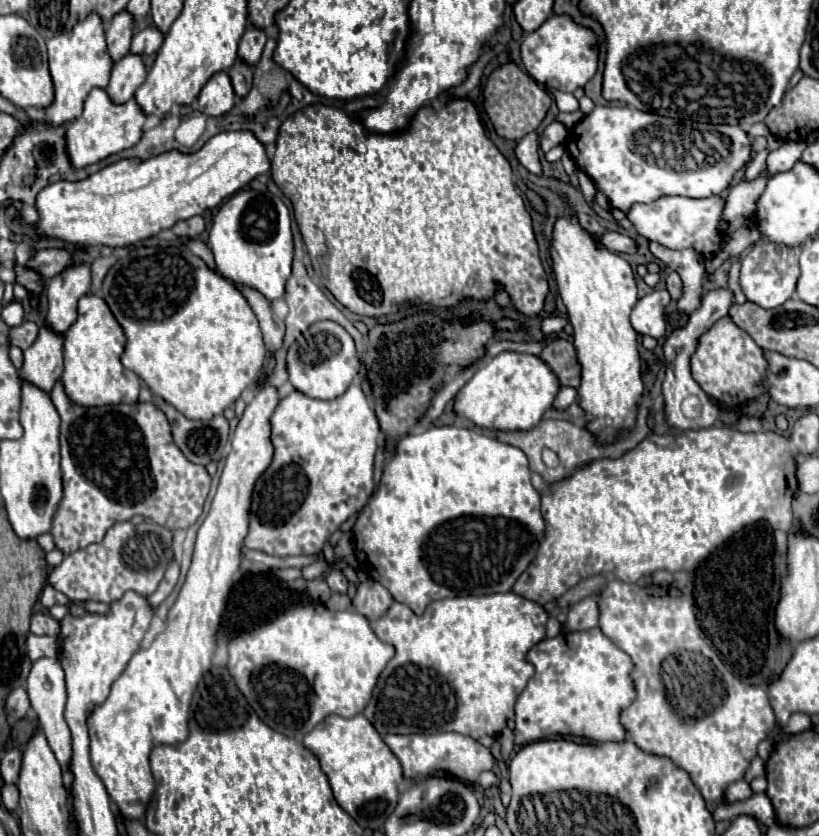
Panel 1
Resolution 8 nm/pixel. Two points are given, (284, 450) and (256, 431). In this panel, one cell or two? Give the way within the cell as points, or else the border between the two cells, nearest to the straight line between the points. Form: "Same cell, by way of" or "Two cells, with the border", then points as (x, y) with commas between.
Two cells, with the border (253, 495), (255, 483), (261, 478), (262, 472), (265, 472), (266, 468), (273, 462), (274, 447), (270, 438), (270, 420), (279, 401), (282, 399)

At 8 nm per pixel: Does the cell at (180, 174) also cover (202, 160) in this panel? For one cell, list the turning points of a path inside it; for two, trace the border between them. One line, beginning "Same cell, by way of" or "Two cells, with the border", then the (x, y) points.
Same cell, by way of (181, 164)

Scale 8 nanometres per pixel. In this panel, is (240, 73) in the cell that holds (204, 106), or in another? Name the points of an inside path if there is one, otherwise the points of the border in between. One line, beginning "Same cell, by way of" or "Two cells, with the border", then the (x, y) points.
Two cells, with the border (228, 72), (237, 101)

